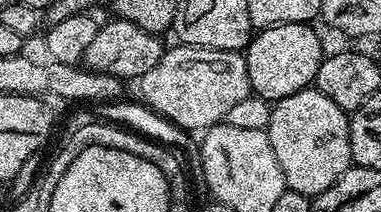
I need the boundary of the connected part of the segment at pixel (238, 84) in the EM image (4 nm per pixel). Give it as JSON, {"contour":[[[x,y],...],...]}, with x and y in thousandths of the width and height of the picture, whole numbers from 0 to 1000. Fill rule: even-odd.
{"contour":[[[475,203],[459,208],[459,217],[459,231],[438,226],[428,245],[420,297],[409,297],[409,316],[399,316],[399,335],[388,335],[357,382],[365,429],[373,434],[370,472],[420,547],[480,613],[538,618],[556,604],[559,590],[591,575],[598,519],[617,486],[630,486],[661,453],[646,274],[633,245],[577,241],[556,222],[514,222]]]}

